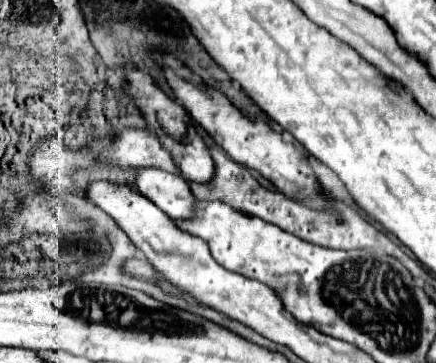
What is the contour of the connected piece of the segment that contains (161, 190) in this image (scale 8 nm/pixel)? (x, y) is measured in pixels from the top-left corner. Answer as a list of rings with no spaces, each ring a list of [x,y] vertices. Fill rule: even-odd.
[[[145,167],[137,171],[137,187],[149,201],[165,211],[173,221],[187,221],[195,213],[195,197],[181,175]]]

